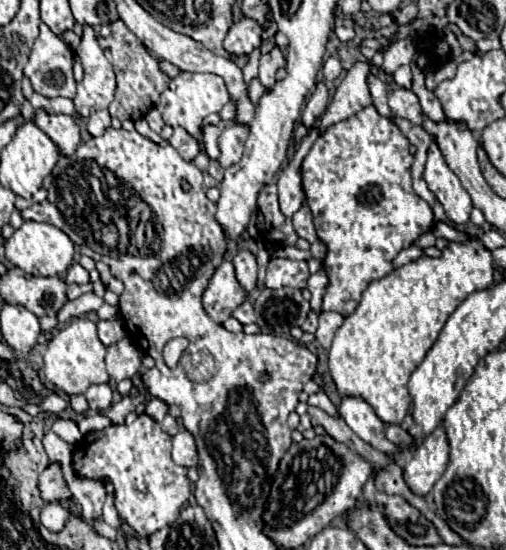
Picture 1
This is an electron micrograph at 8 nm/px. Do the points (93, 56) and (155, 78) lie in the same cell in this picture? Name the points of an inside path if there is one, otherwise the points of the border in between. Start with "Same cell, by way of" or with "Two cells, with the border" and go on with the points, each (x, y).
Two cells, with the border (98, 36), (97, 41), (100, 43), (108, 62), (112, 65), (117, 84), (114, 100), (112, 100), (108, 109)

